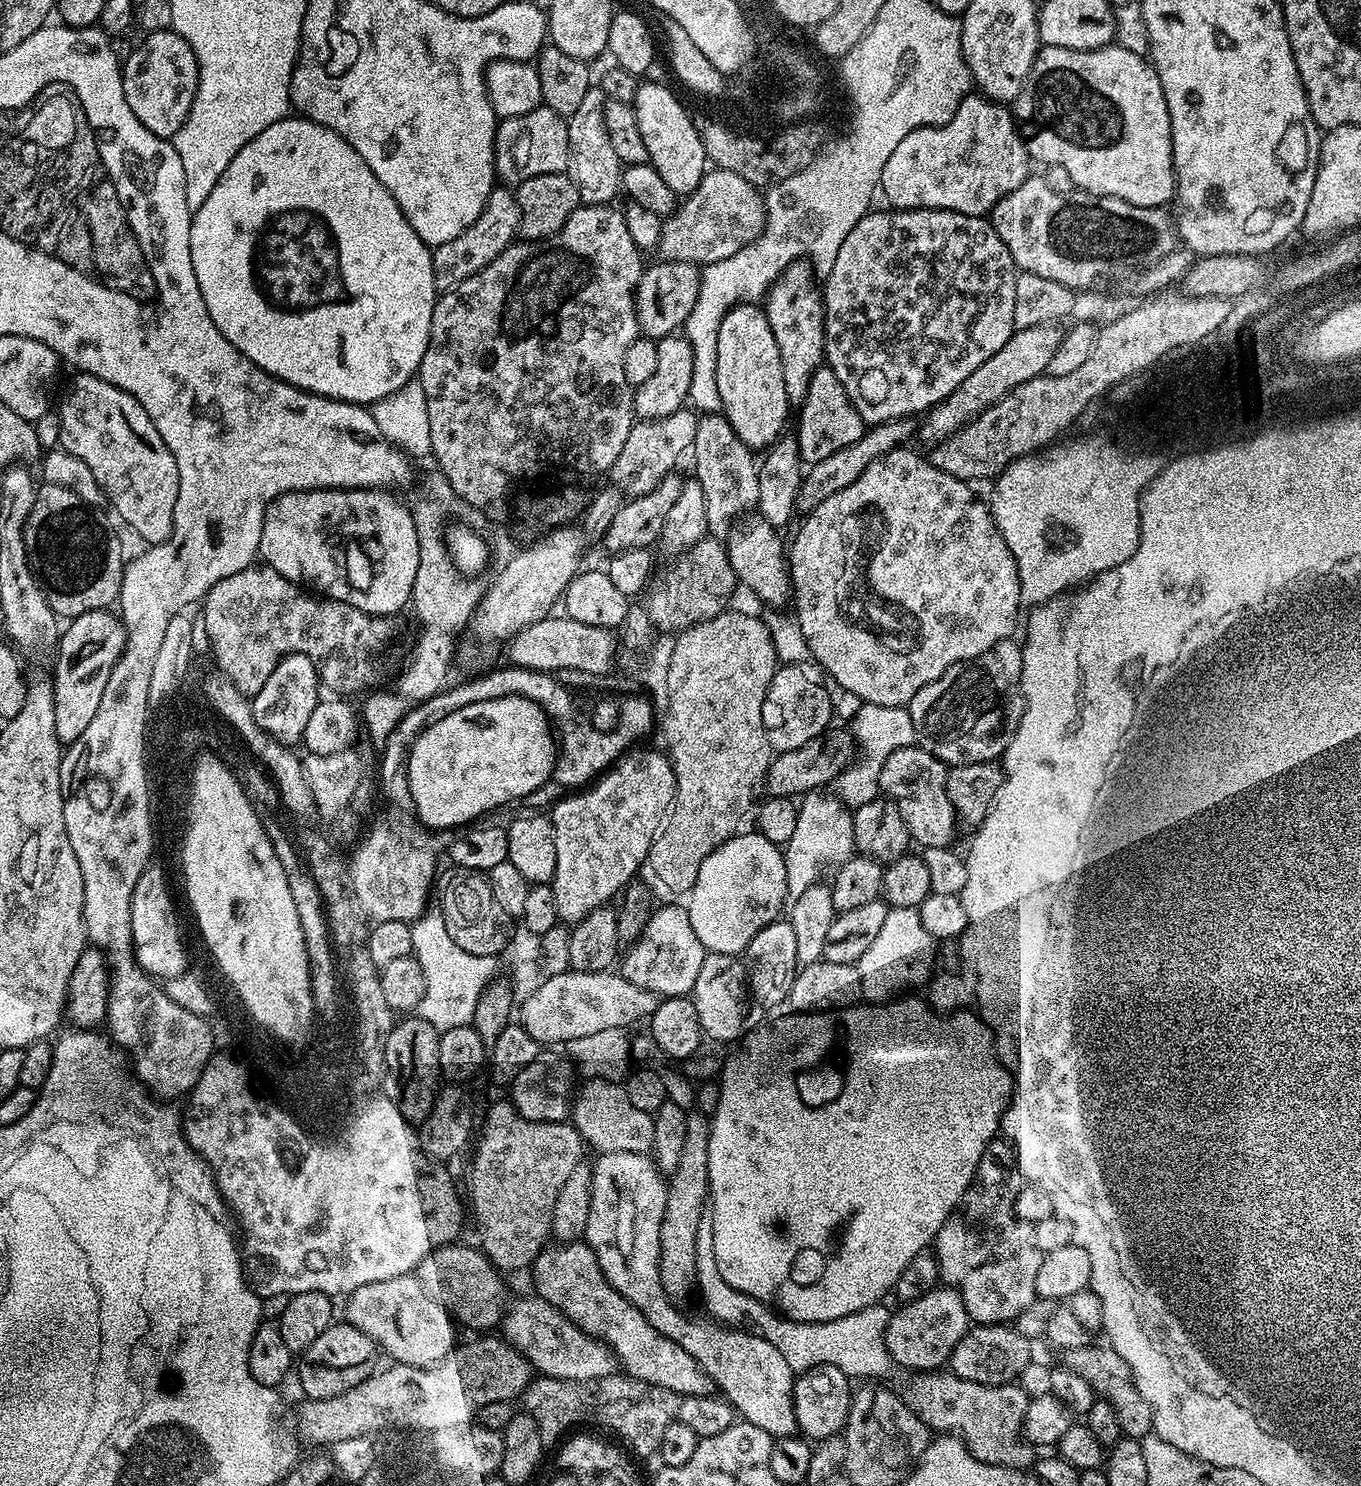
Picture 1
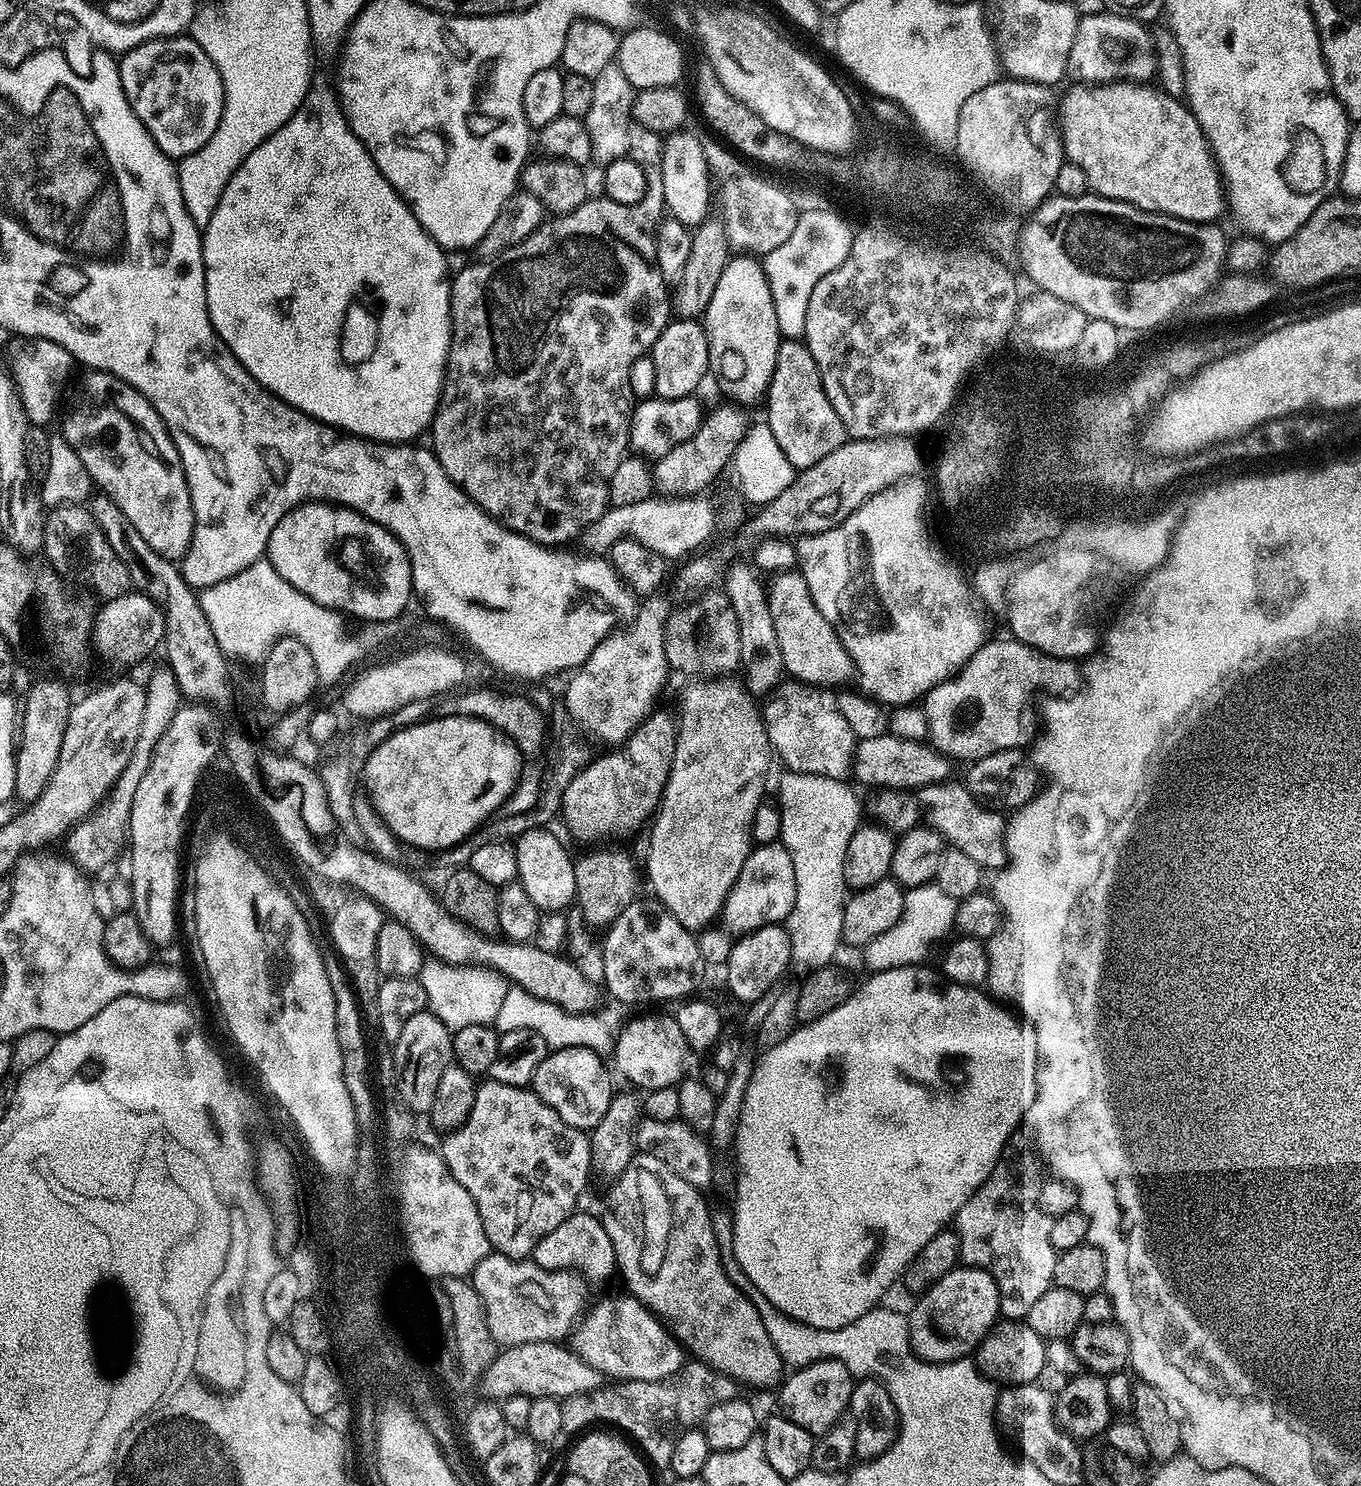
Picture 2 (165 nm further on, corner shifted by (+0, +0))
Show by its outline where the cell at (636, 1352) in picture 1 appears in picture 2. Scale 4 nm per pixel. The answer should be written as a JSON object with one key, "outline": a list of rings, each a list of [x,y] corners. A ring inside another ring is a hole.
{"outline":[[[583,1210],[573,1212],[562,1222],[562,1226],[550,1230],[550,1234],[546,1234],[546,1238],[542,1238],[532,1251],[531,1259],[546,1270],[577,1273],[589,1285],[604,1284],[618,1272],[614,1246],[610,1242],[610,1234],[606,1234],[603,1219]]]}

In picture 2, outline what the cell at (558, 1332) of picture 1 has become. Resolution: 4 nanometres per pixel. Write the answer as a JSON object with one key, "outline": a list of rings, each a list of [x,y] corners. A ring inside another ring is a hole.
{"outline":[[[631,1294],[623,1295],[612,1296],[593,1308],[591,1305],[581,1315],[570,1336],[572,1351],[601,1377],[616,1382],[670,1378],[684,1367],[685,1349],[642,1301],[636,1300]]]}

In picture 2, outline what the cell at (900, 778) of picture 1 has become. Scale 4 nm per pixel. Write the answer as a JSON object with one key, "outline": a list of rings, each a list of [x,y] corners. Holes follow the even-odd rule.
{"outline":[[[939,782],[919,789],[918,803],[927,827],[934,829],[951,847],[962,850],[962,854],[974,858],[981,870],[1003,868],[1008,863],[1008,852],[1004,849],[1005,817],[991,812],[988,809],[991,807],[981,803],[963,783],[952,783]]]}

